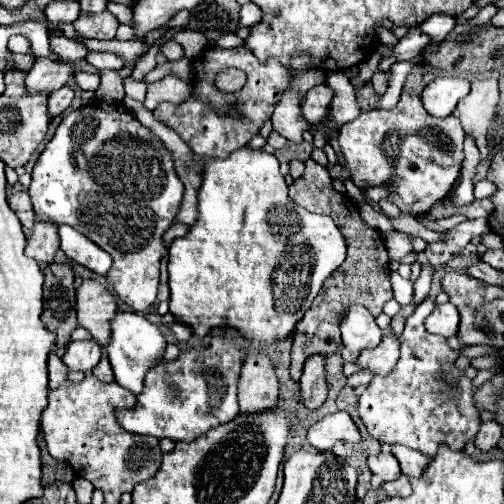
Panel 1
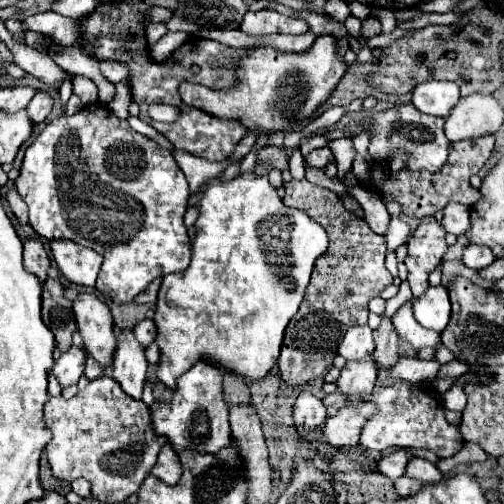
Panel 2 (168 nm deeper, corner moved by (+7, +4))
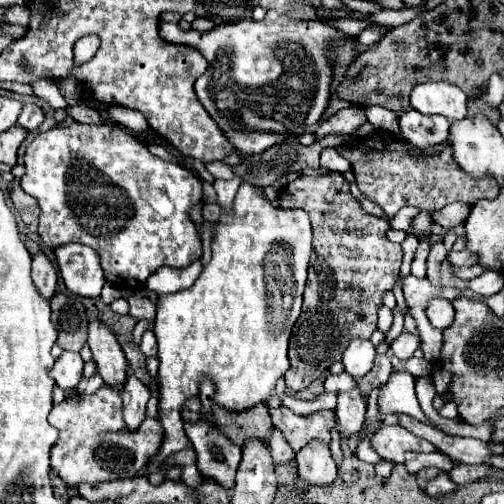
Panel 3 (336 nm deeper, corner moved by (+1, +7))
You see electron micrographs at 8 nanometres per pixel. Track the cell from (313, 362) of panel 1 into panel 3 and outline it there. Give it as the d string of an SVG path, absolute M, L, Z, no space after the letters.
M311 440L295 456L295 460L299 464L299 476L305 478L309 484L327 486L337 476L337 464L331 456L329 444L321 442L321 440Z

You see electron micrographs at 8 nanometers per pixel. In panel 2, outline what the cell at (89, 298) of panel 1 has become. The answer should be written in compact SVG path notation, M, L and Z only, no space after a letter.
M79 293L73 303L73 313L87 353L107 369L109 363L113 363L113 351L117 349L109 307L91 293Z

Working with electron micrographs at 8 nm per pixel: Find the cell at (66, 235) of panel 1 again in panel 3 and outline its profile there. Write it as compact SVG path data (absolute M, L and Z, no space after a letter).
M71 242L55 248L59 270L69 292L97 298L105 284L101 260L93 248Z

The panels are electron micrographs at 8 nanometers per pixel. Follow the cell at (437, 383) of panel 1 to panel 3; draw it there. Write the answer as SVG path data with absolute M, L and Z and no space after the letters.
M401 424L393 426L381 426L373 436L371 436L371 448L385 460L391 460L395 464L401 464L405 460L405 452L435 452L437 448L411 434L405 430Z

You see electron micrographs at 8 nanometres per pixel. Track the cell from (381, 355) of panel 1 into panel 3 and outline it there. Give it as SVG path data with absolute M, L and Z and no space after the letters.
M355 386L347 392L339 392L337 394L337 424L339 424L339 434L345 436L353 436L359 434L365 422L365 412L367 412L367 404L363 398L363 392Z

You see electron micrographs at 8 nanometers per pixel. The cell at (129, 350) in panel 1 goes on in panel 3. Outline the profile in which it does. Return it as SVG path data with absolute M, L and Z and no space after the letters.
M129 374L121 388L121 398L123 398L125 424L131 430L135 430L141 424L141 420L145 418L145 408L147 408L149 396L151 396L151 390L137 376Z

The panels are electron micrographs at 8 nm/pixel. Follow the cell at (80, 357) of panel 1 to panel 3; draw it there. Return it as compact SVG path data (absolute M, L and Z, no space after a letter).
M63 352L51 370L51 378L61 390L75 388L83 378L83 366L85 362L81 360L79 352Z

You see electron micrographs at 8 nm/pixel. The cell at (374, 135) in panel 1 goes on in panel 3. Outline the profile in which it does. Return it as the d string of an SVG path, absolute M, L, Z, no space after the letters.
M405 110L399 116L399 128L405 140L415 144L417 148L427 148L431 144L441 144L447 140L449 122L445 116L425 116L417 110Z

